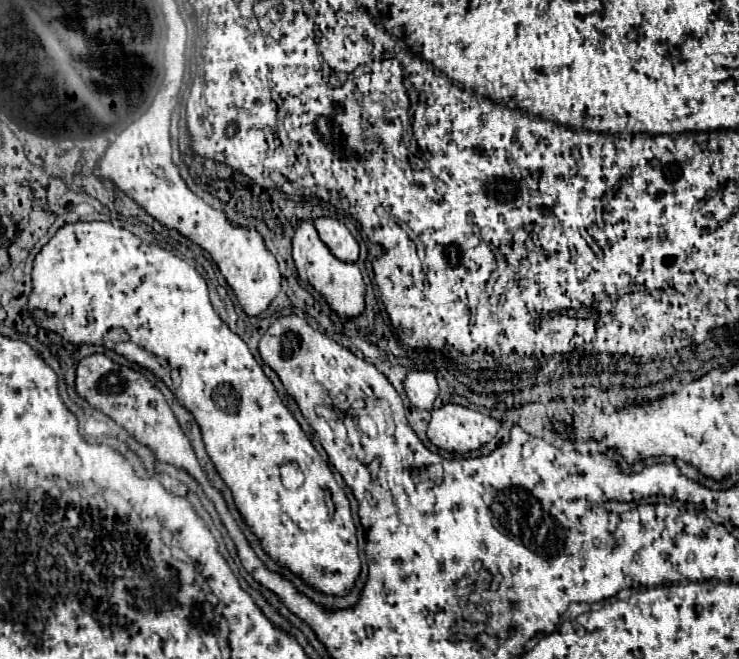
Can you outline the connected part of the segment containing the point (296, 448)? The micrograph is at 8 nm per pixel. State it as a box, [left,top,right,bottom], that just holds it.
[29,221,361,595]

